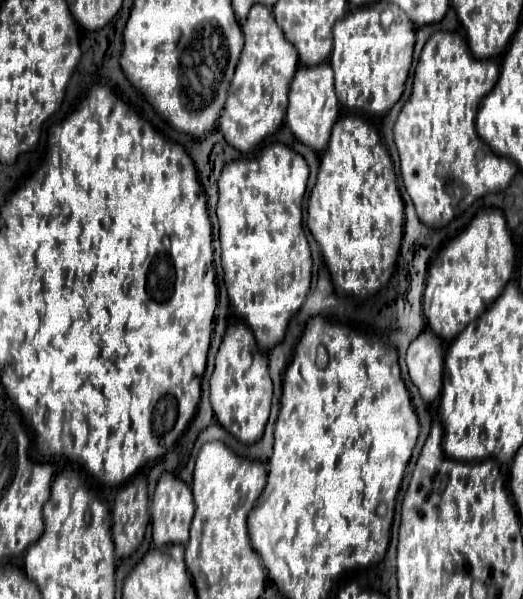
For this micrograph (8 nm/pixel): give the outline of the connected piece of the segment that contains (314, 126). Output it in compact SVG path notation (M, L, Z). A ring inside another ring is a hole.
M318 64L312 68L300 66L292 84L290 84L290 94L288 94L288 112L286 112L286 124L292 130L292 134L308 148L314 152L324 152L326 144L330 140L332 126L338 120L338 98L334 94L334 76L330 72L330 64Z

